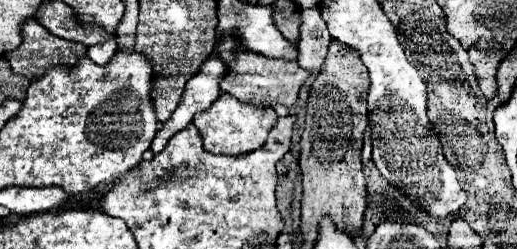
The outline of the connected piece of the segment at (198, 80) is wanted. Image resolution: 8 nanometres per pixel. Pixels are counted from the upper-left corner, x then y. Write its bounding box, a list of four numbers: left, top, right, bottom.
[150,53,226,153]

